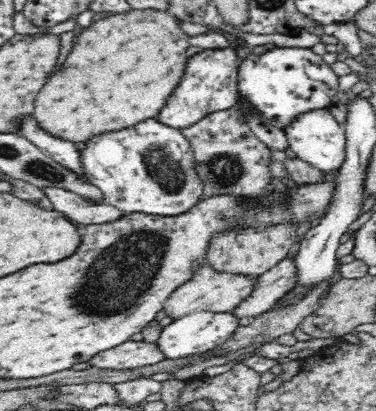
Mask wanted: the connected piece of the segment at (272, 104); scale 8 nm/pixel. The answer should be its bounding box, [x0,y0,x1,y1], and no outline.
[234,46,339,131]

